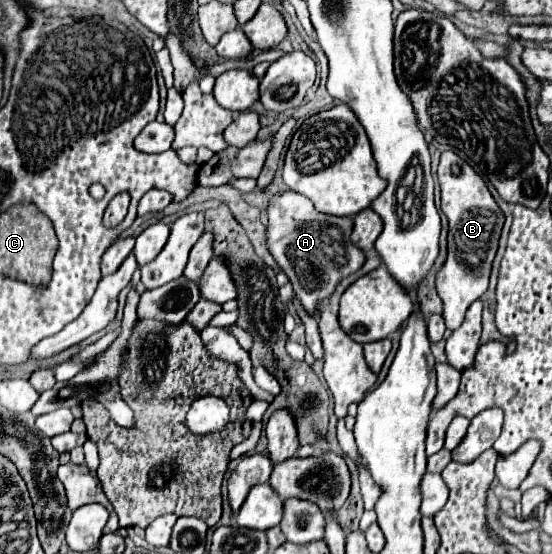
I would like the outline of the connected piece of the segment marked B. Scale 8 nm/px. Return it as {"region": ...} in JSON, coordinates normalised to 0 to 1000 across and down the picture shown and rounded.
{"region":[[[801,274],[793,296],[793,329],[801,343],[801,383],[812,390],[812,469],[793,491],[790,520],[804,542],[804,578],[812,596],[830,596],[841,581],[844,560],[884,520],[888,480],[902,448],[902,430],[913,404],[913,386],[895,365],[880,329],[859,310],[859,303],[822,274]]]}

